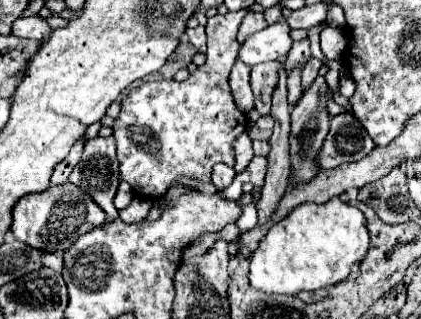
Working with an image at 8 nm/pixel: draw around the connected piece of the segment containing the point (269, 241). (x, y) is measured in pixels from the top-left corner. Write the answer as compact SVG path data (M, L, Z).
M340 198L324 204L302 204L274 224L250 256L250 284L268 294L296 296L300 290L330 288L350 274L350 266L364 260L368 230L364 214Z

